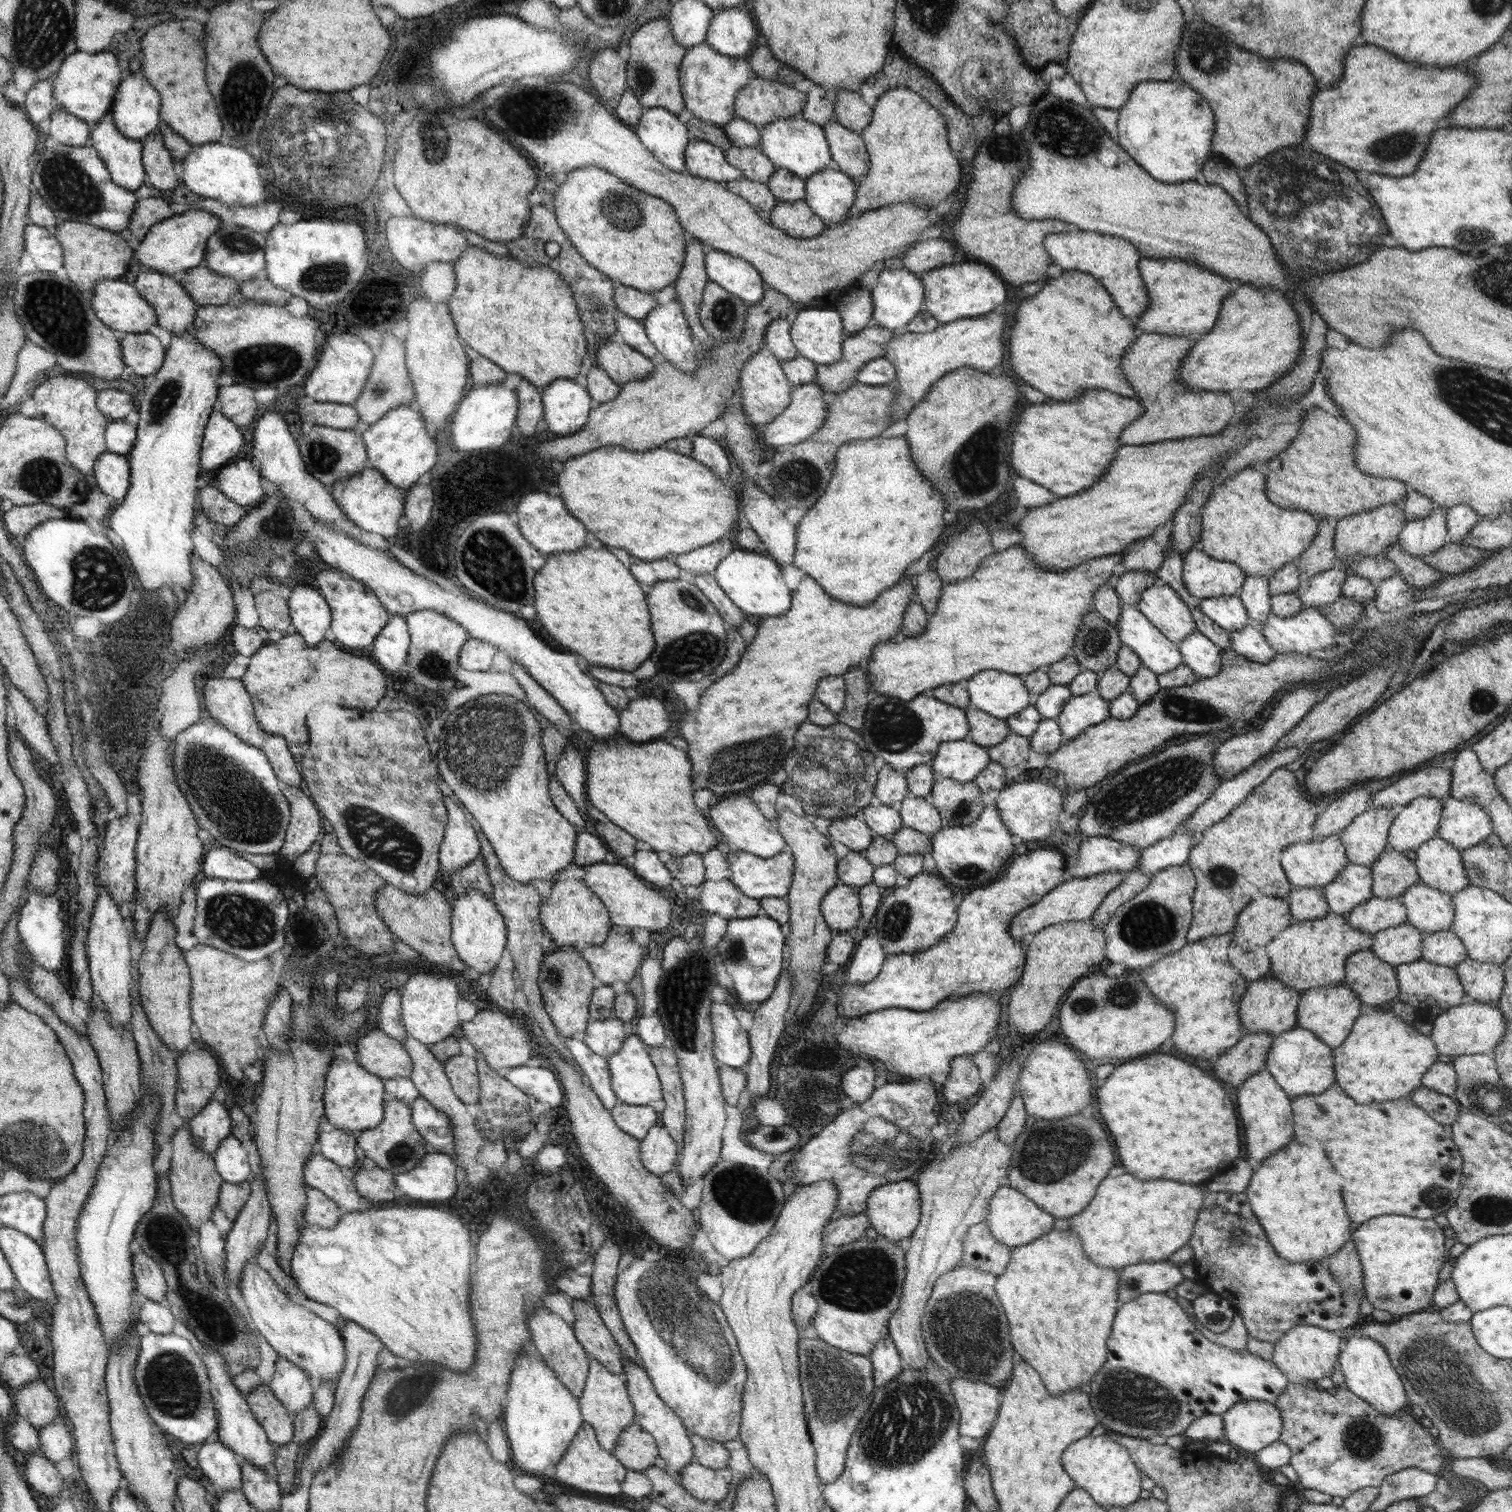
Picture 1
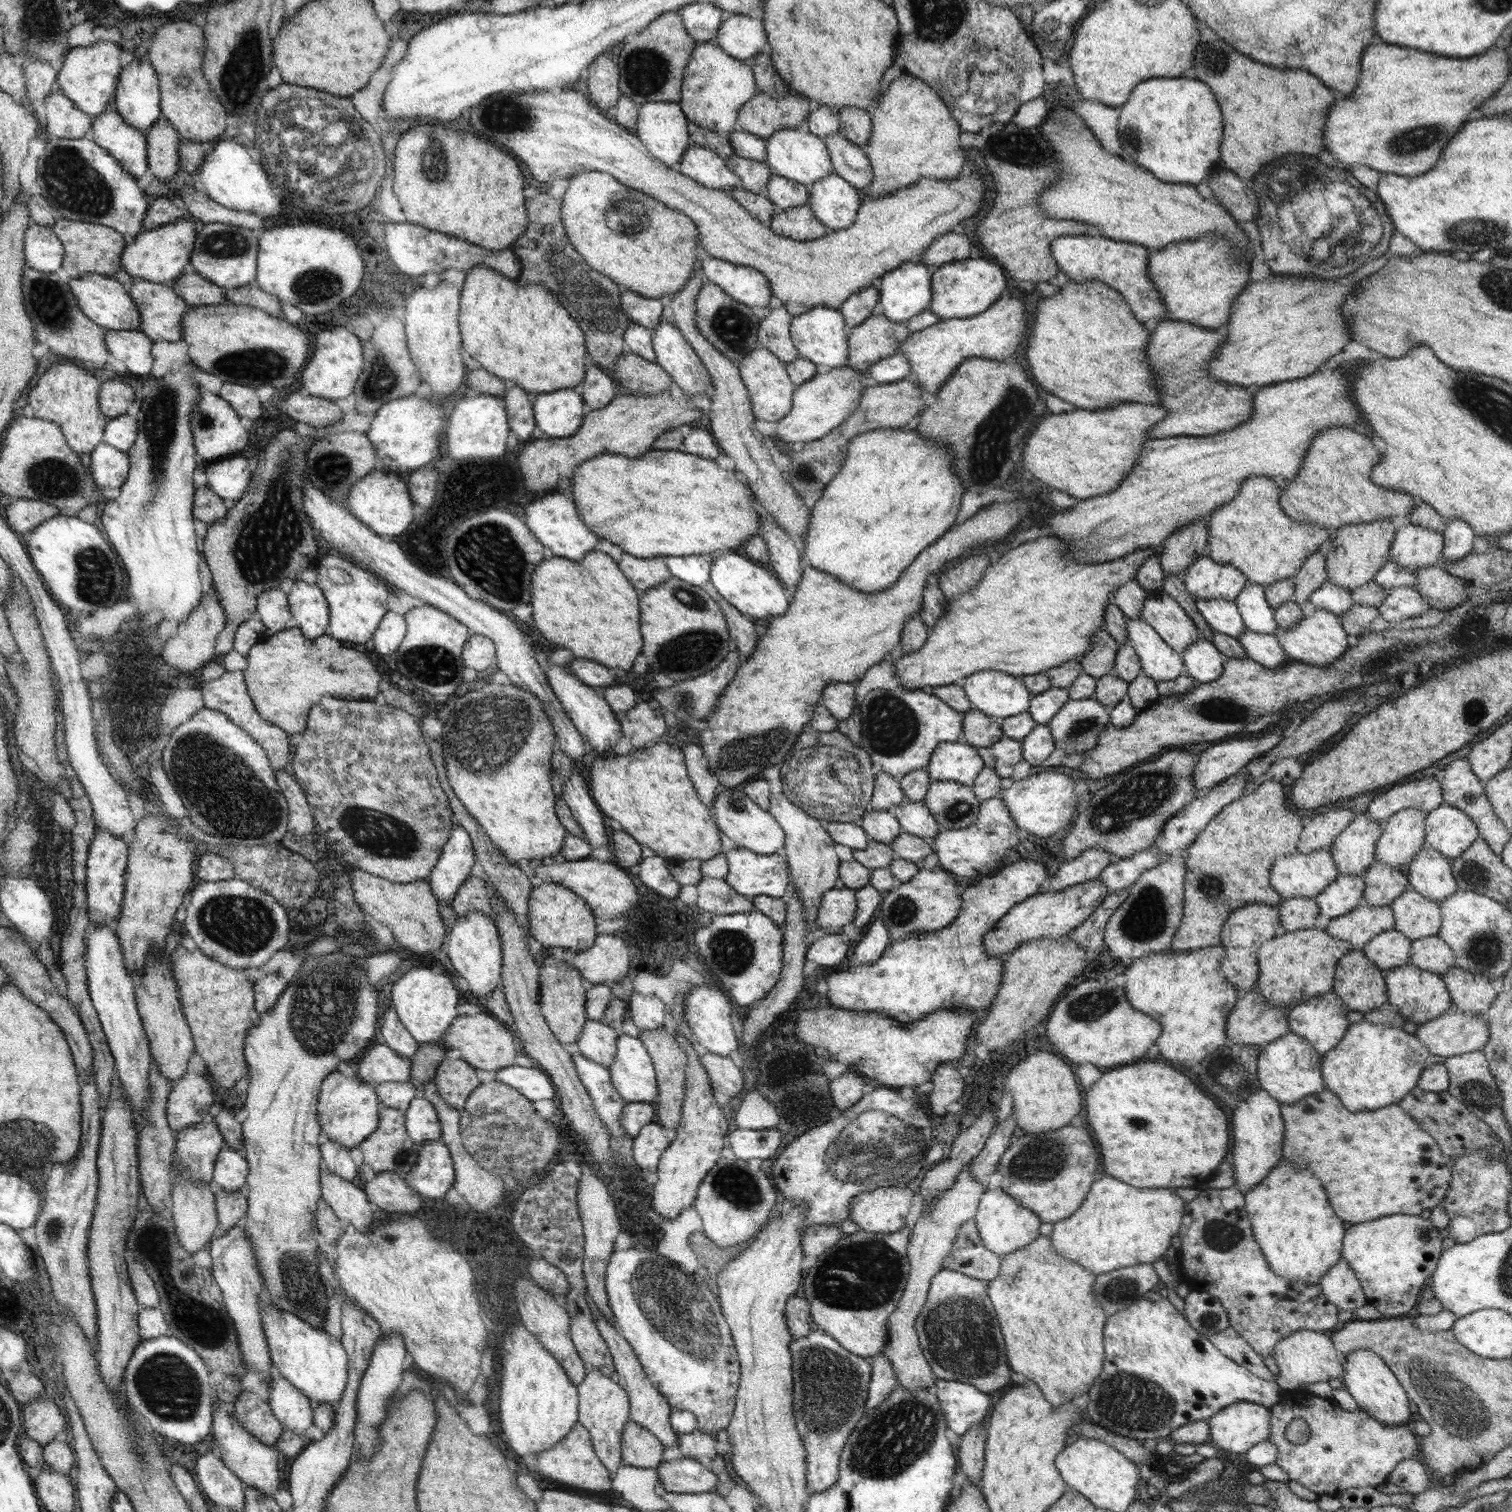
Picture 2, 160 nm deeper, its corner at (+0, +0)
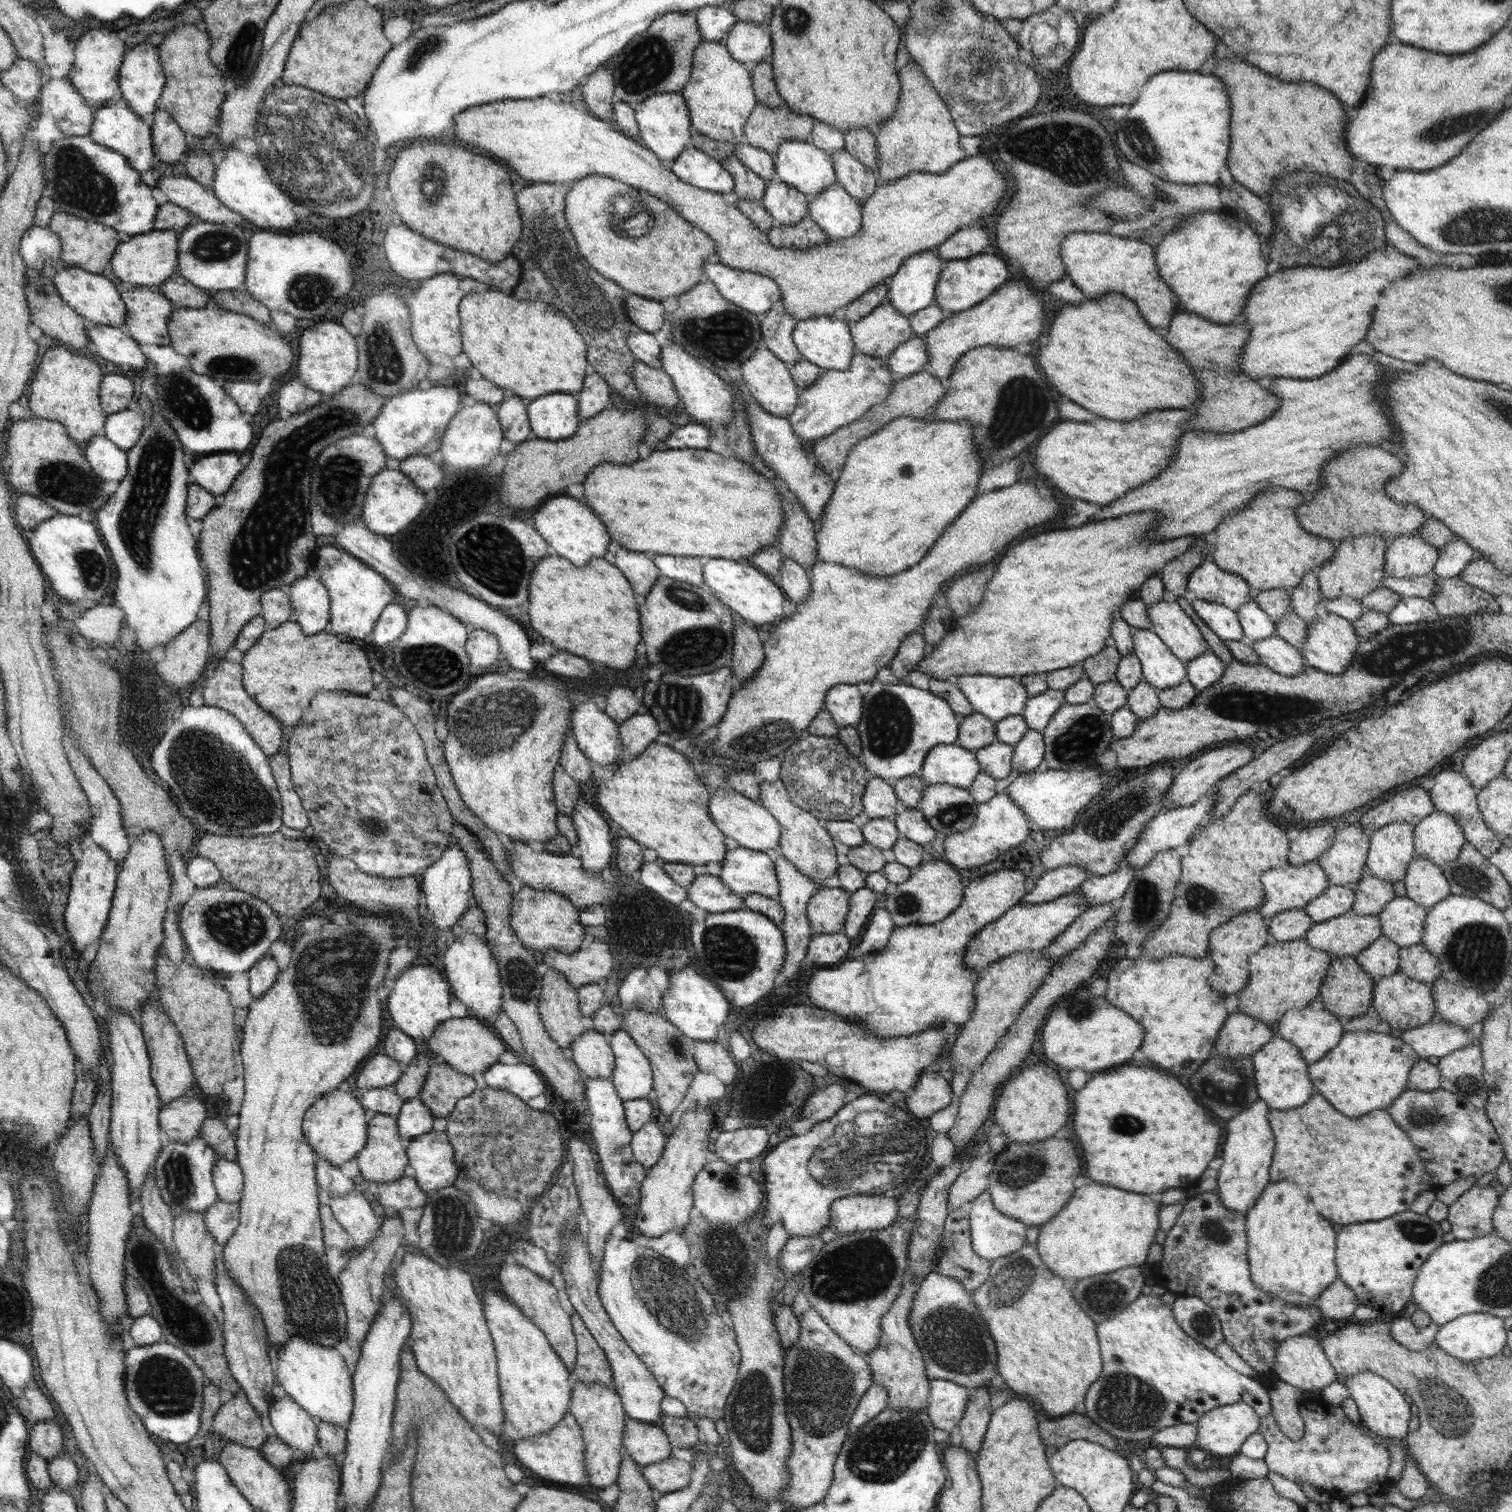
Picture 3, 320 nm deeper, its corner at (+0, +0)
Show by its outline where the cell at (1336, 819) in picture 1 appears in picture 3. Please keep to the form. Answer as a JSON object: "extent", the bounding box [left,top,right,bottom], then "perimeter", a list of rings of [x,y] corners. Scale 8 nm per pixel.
{"extent":[1289,819,1340,866],"perimeter":[[[1336,819],[1304,827],[1290,843],[1289,864],[1298,866],[1317,860],[1320,854],[1332,846],[1339,828],[1340,823]]]}

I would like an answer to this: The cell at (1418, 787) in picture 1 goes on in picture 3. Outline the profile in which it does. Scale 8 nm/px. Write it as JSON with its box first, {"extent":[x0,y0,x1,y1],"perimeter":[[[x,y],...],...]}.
{"extent":[1358,786,1435,834],"perimeter":[[[1412,786],[1410,790],[1399,791],[1388,800],[1369,809],[1358,823],[1371,834],[1393,822],[1407,822],[1415,827],[1422,818],[1434,811],[1435,806],[1430,793],[1422,786]]]}

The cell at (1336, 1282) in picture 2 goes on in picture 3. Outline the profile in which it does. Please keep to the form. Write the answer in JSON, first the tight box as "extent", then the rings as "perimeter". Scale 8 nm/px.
{"extent":[1315,1278,1360,1325],"perimeter":[[[1339,1278],[1315,1300],[1321,1316],[1327,1320],[1334,1320],[1338,1325],[1347,1323],[1359,1304],[1360,1301],[1352,1289]]]}

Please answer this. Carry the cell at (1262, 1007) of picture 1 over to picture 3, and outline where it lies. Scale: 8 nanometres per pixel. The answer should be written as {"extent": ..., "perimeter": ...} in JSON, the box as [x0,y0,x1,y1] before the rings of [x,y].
{"extent":[1215,1012,1274,1059],"perimeter":[[[1243,1012],[1228,1015],[1215,1040],[1216,1055],[1226,1059],[1248,1057],[1274,1038],[1270,1024],[1264,1024]]]}

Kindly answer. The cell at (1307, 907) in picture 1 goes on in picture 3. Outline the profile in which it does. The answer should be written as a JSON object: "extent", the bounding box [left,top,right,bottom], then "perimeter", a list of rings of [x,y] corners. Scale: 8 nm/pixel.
{"extent":[1267,908,1314,942],"perimeter":[[[1296,908],[1279,912],[1267,920],[1268,933],[1277,942],[1289,942],[1304,938],[1314,926],[1305,909]]]}

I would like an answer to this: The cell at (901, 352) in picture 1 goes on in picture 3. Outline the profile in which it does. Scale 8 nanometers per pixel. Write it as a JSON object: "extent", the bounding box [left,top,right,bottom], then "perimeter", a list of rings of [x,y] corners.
{"extent":[924,279,1044,380],"perimeter":[[[1009,279],[980,304],[962,312],[948,314],[936,328],[924,334],[929,361],[925,367],[940,380],[950,376],[953,366],[969,350],[983,346],[1014,349],[1018,344],[1036,340],[1044,330],[1042,300],[1024,280]]]}

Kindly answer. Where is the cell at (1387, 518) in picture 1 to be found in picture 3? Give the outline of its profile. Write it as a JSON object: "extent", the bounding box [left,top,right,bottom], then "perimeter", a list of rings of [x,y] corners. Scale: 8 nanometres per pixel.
{"extent":[1315,534,1389,600],"perimeter":[[[1363,534],[1336,542],[1333,557],[1315,568],[1323,599],[1350,597],[1361,600],[1375,588],[1381,587],[1384,579],[1385,550],[1389,542],[1379,534]]]}

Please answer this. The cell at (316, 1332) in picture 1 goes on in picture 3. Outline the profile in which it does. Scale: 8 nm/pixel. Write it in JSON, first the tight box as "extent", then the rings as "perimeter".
{"extent":[276,1336,352,1424],"perimeter":[[[292,1336],[277,1349],[276,1376],[282,1388],[318,1423],[346,1424],[352,1413],[352,1380],[346,1362],[332,1346],[322,1346],[311,1339]]]}

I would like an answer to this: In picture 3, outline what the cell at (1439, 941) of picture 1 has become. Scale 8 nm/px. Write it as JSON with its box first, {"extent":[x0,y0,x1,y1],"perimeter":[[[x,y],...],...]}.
{"extent":[1399,944,1441,984],"perimeter":[[[1422,944],[1400,948],[1399,971],[1408,978],[1427,984],[1441,976],[1440,961]]]}

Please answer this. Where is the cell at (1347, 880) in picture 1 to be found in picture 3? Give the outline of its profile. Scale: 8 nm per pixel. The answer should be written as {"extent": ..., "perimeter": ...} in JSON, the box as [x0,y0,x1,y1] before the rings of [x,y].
{"extent":[1305,884,1355,923],"perimeter":[[[1331,884],[1320,896],[1313,898],[1305,906],[1312,923],[1322,923],[1351,910],[1355,892],[1354,886],[1336,886]]]}

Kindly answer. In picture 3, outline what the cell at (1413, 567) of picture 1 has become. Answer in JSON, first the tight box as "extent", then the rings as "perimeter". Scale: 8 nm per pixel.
{"extent":[1431,574,1501,618],"perimeter":[[[1433,574],[1432,577],[1434,582],[1438,584],[1438,590],[1435,590],[1431,601],[1441,618],[1501,612],[1494,596],[1488,594],[1485,590],[1471,586],[1459,577],[1440,579]]]}

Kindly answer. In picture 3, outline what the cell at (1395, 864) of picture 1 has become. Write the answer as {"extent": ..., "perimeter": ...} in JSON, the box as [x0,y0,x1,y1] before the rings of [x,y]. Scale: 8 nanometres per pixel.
{"extent":[1351,868,1394,916],"perimeter":[[[1366,868],[1360,880],[1354,885],[1355,899],[1351,908],[1356,914],[1368,916],[1382,912],[1394,897],[1392,882],[1386,882]]]}

